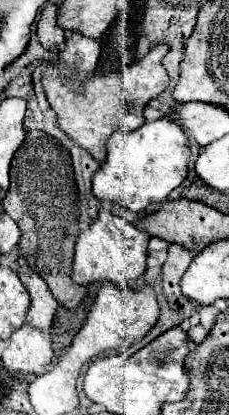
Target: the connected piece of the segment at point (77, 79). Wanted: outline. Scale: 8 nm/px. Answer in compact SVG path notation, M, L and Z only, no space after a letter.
M77 31L69 33L59 61L49 63L43 71L43 89L51 109L57 113L59 127L99 163L105 161L107 139L117 131L134 131L145 123L145 105L161 95L169 85L169 75L163 67L163 57L169 53L169 43L155 43L145 57L123 71L97 73L97 59L101 55L99 41L89 39Z

